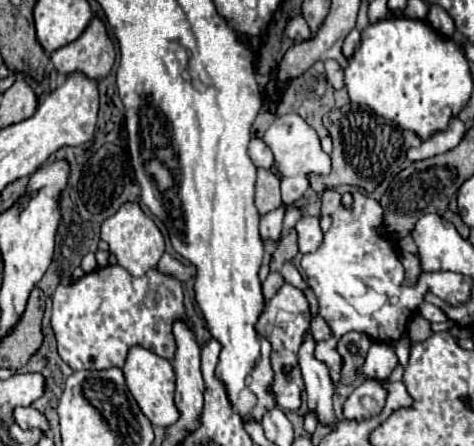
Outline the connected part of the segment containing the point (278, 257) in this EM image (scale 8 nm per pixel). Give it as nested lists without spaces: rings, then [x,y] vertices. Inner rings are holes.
[[[291,229],[289,235],[279,241],[277,251],[271,257],[271,271],[279,271],[285,261],[291,261],[297,255],[297,251],[299,251],[297,249],[297,231]]]

